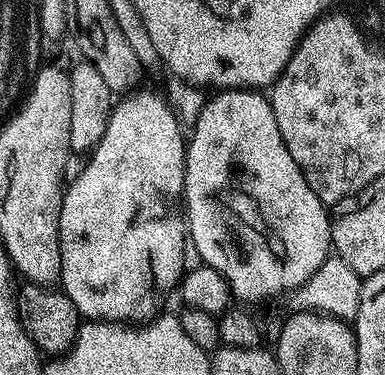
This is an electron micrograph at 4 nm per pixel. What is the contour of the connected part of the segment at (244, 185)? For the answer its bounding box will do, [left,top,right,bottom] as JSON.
[182,89,332,301]

